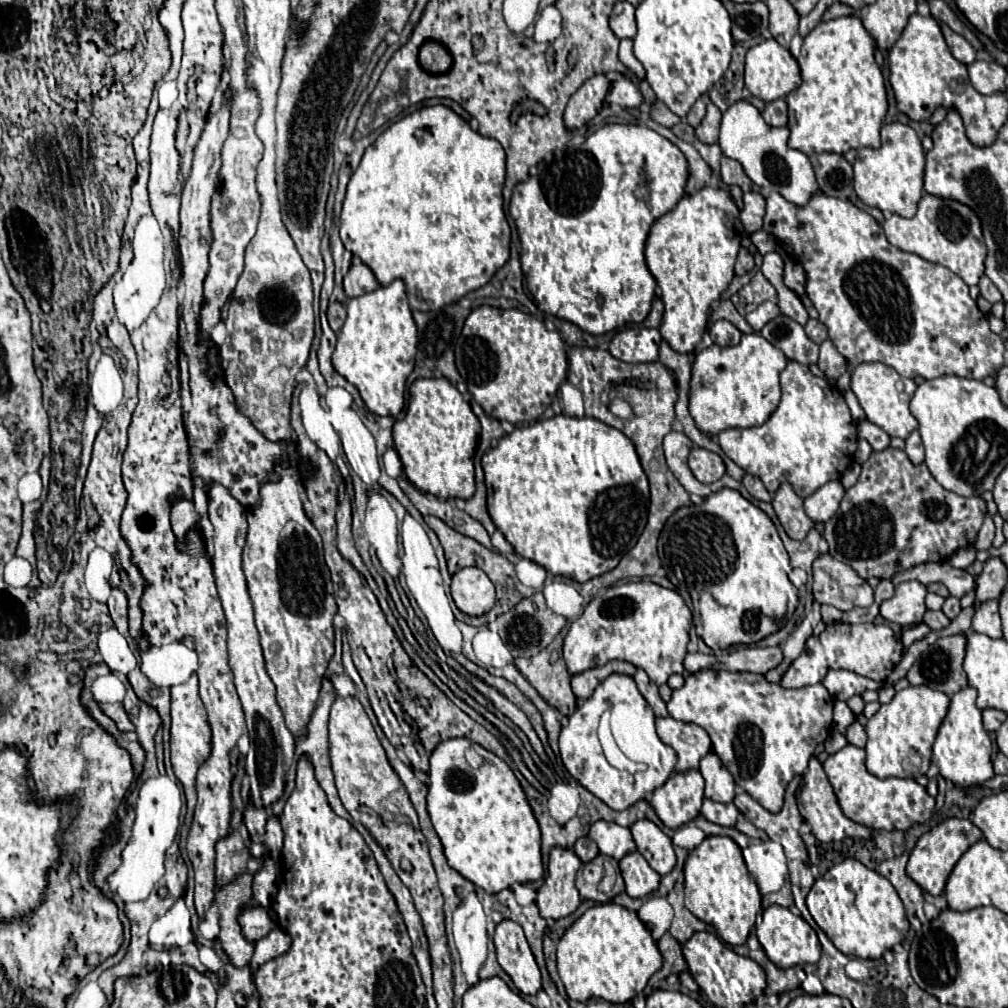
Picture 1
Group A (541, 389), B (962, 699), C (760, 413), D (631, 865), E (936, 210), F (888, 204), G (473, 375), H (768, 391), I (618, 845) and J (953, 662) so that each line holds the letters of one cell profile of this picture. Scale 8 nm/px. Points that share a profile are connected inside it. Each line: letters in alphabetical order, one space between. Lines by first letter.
A G
B
C H
D
E
F
I
J

